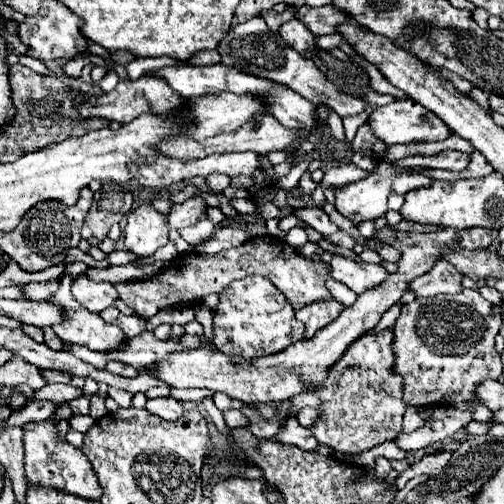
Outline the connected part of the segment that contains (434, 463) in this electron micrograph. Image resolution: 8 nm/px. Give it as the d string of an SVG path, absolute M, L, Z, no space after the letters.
M443 452L438 455L425 455L419 463L415 463L415 465L411 465L407 471L403 471L401 475L399 475L399 479L395 481L395 485L397 485L397 489L403 489L405 485L407 485L407 481L409 479L413 479L413 477L417 477L417 475L428 475L430 477L435 477L444 471L444 467L449 464L451 459L451 452Z

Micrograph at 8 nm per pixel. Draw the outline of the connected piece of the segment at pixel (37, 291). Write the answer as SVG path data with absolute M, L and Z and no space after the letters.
M51 281L51 283L29 283L29 285L23 285L23 293L27 295L27 299L31 301L43 301L47 299L49 295L53 295L59 287L59 281Z

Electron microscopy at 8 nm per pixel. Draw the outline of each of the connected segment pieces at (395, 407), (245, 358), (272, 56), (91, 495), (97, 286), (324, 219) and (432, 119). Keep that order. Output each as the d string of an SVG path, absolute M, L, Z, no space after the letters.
M391 329L381 335L371 331L347 349L335 367L331 367L323 387L317 389L317 395L323 401L323 419L317 421L311 431L319 443L335 451L361 453L387 439L395 439L401 433L401 419L407 405L401 401L403 379L391 371L393 361Z
M245 277L233 281L219 293L219 305L213 309L213 345L217 351L231 357L231 363L253 363L259 357L279 353L291 343L305 337L305 327L295 319L291 303L269 279Z
M253 17L253 19L245 21L243 25L231 27L229 33L219 41L217 51L221 55L223 65L235 67L237 71L243 71L243 73L249 73L255 77L275 81L279 85L287 85L289 89L297 91L299 95L303 95L311 103L317 103L317 105L327 103L341 117L357 115L367 107L367 103L361 99L349 97L345 93L337 93L333 83L315 67L315 63L311 59L303 59L297 51L291 51L291 47L287 47L283 43L279 33L273 33L261 17Z
M57 421L27 423L27 425L23 425L23 433L25 433L25 437L23 437L23 441L25 441L25 475L31 485L69 491L71 495L79 495L83 499L99 499L103 495L97 475L95 475L89 459L81 453L81 449L75 449L71 443L57 439Z
M85 275L73 279L73 295L93 313L101 313L103 309L113 307L119 299L119 293L113 283L95 283L89 281Z
M309 207L309 209L295 209L295 215L301 217L303 221L307 221L315 231L319 231L321 235L331 235L335 231L339 231L339 227L329 219L329 215L319 209L319 207Z
M413 99L395 101L385 107L377 107L369 119L367 125L371 127L373 135L381 139L385 145L397 145L397 143L413 143L413 141L443 141L449 137L449 127L431 111L427 111L423 105L415 103Z

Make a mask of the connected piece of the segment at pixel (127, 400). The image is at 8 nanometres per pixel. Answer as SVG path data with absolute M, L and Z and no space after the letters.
M109 387L109 389L107 389L107 395L109 395L111 399L115 399L115 403L117 403L119 407L129 407L129 405L131 405L131 393L125 393L125 391L121 391L121 389Z

